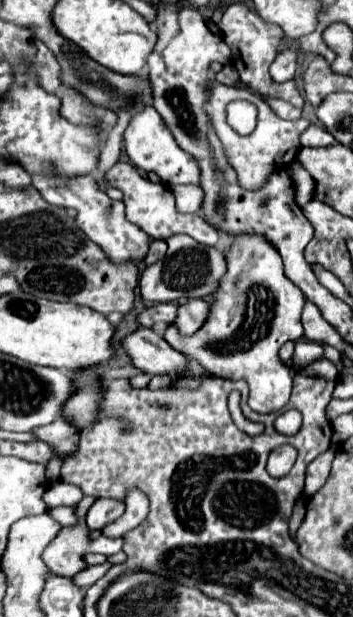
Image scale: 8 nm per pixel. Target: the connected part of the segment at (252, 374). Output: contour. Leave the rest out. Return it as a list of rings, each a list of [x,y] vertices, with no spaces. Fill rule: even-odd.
[[[243,234],[239,238],[233,238],[233,244],[227,252],[227,268],[229,270],[223,276],[221,294],[217,298],[219,302],[211,304],[211,314],[209,314],[207,322],[203,324],[203,328],[199,332],[195,332],[193,336],[181,336],[177,326],[169,324],[163,338],[177,352],[183,352],[185,356],[197,360],[209,374],[213,374],[217,378],[227,378],[227,380],[247,380],[247,384],[251,386],[249,388],[249,406],[255,412],[261,412],[261,414],[277,412],[289,400],[291,380],[293,380],[293,374],[295,374],[293,368],[279,362],[277,352],[287,340],[299,340],[303,336],[301,310],[303,310],[303,304],[305,304],[305,296],[285,276],[279,252],[265,238],[259,238],[255,234],[251,234],[251,236]],[[231,268],[241,268],[241,274],[239,274],[239,278],[233,286],[231,286]]]

